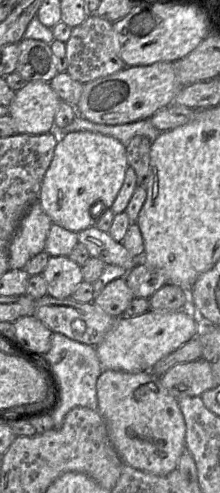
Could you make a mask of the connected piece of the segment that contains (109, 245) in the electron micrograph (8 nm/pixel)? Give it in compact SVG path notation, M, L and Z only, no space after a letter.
M95 226L80 231L78 241L86 246L91 257L102 260L105 265L117 265L130 270L140 261L134 258L121 242L115 241L108 232Z

